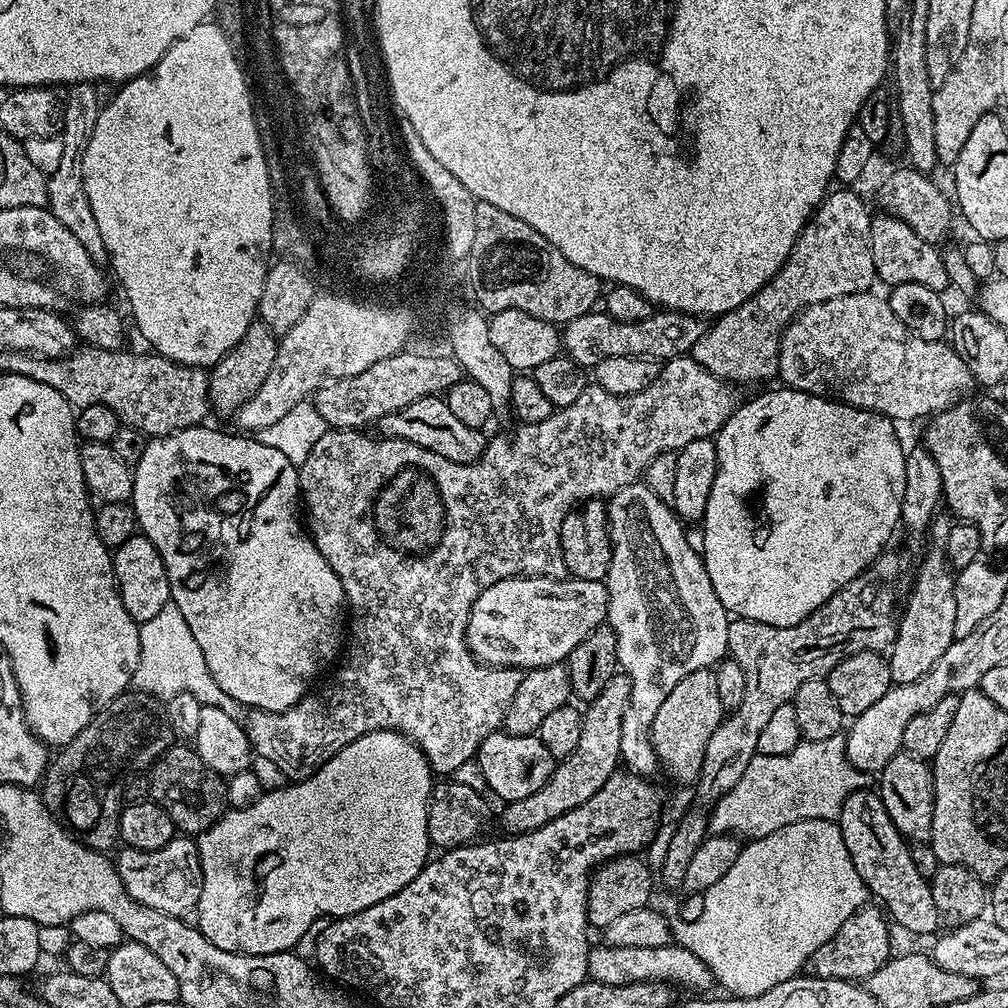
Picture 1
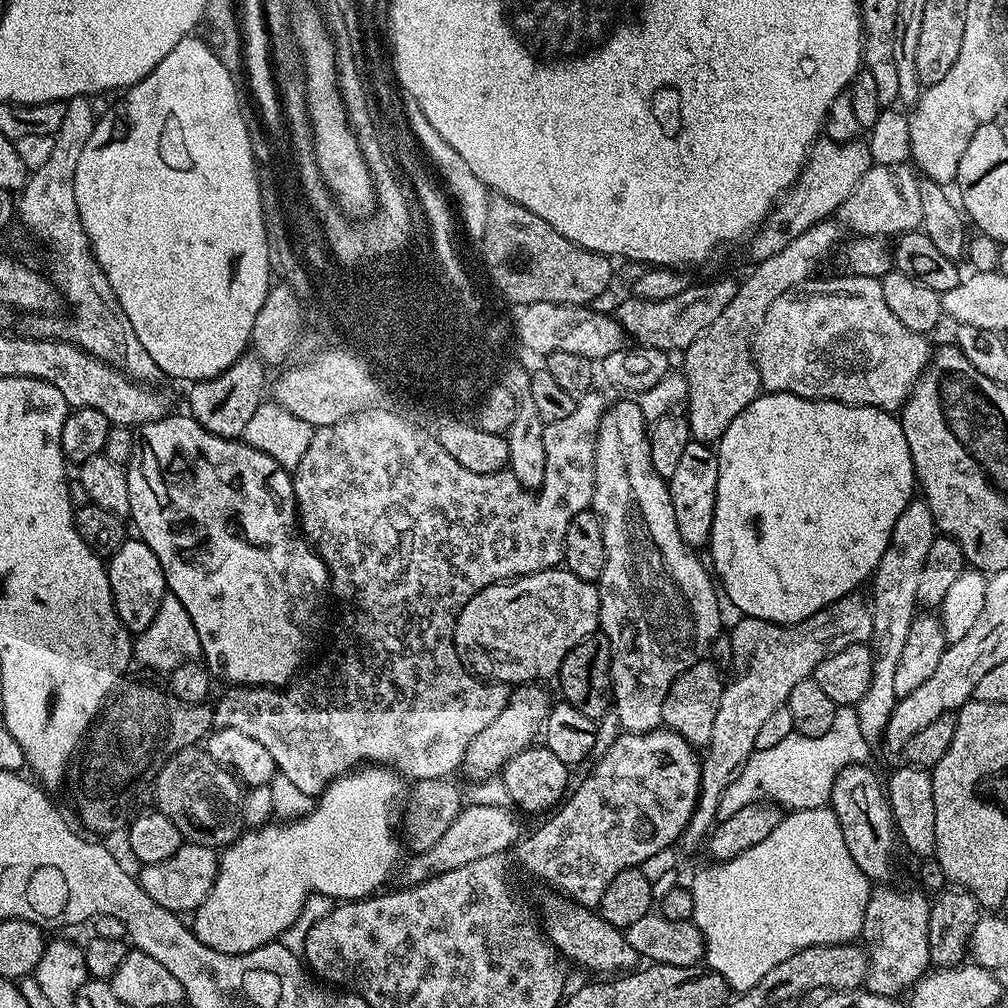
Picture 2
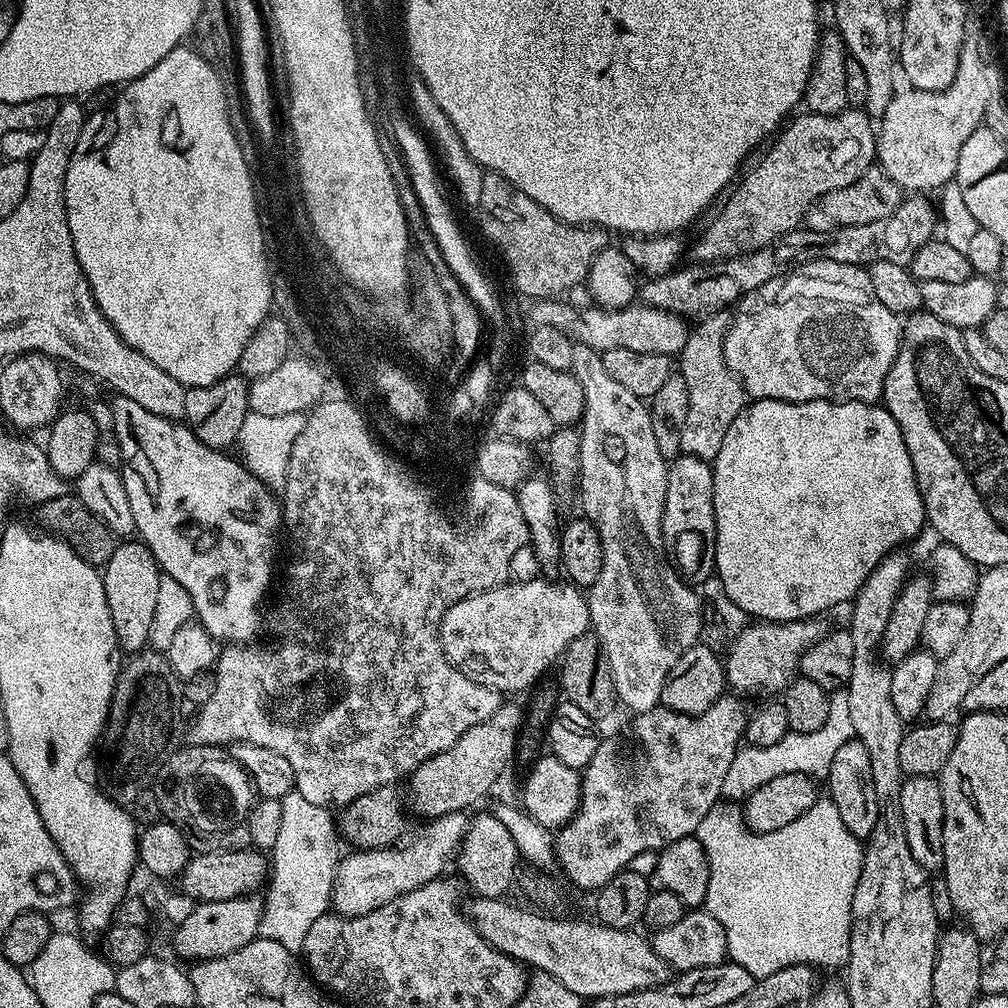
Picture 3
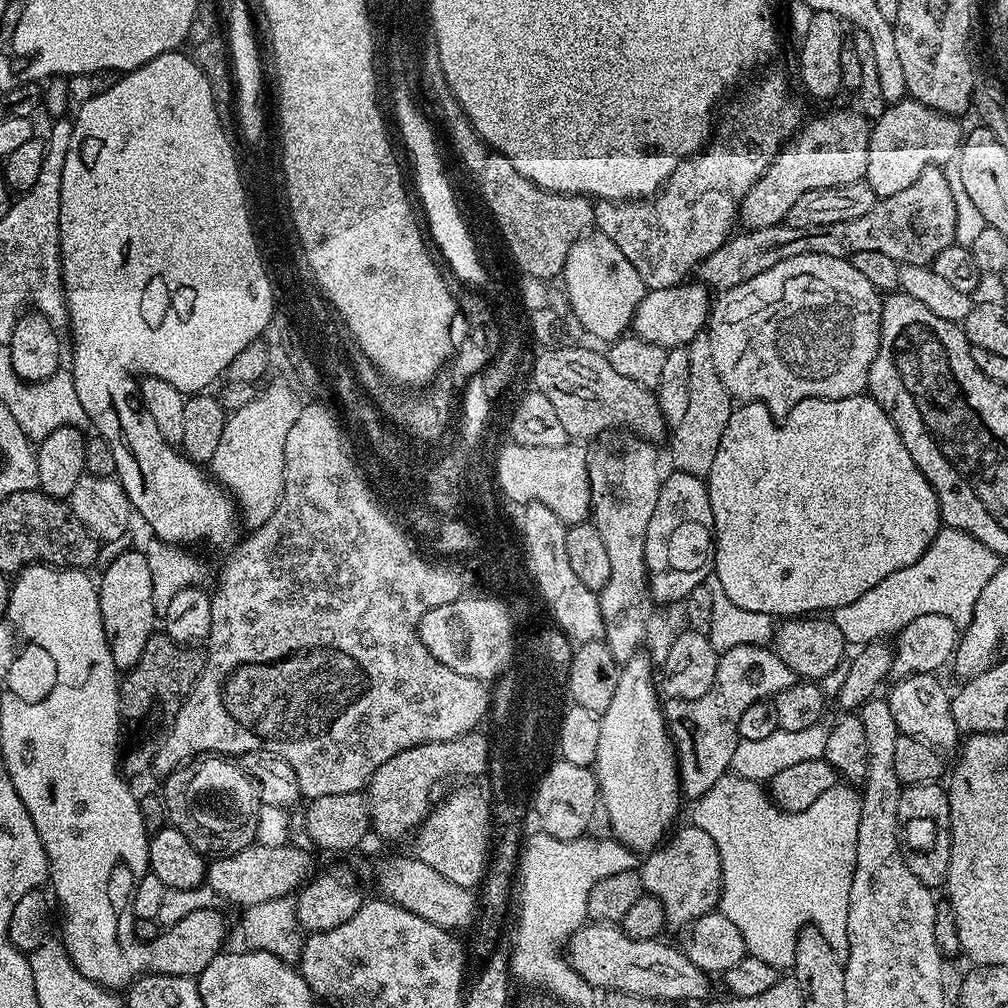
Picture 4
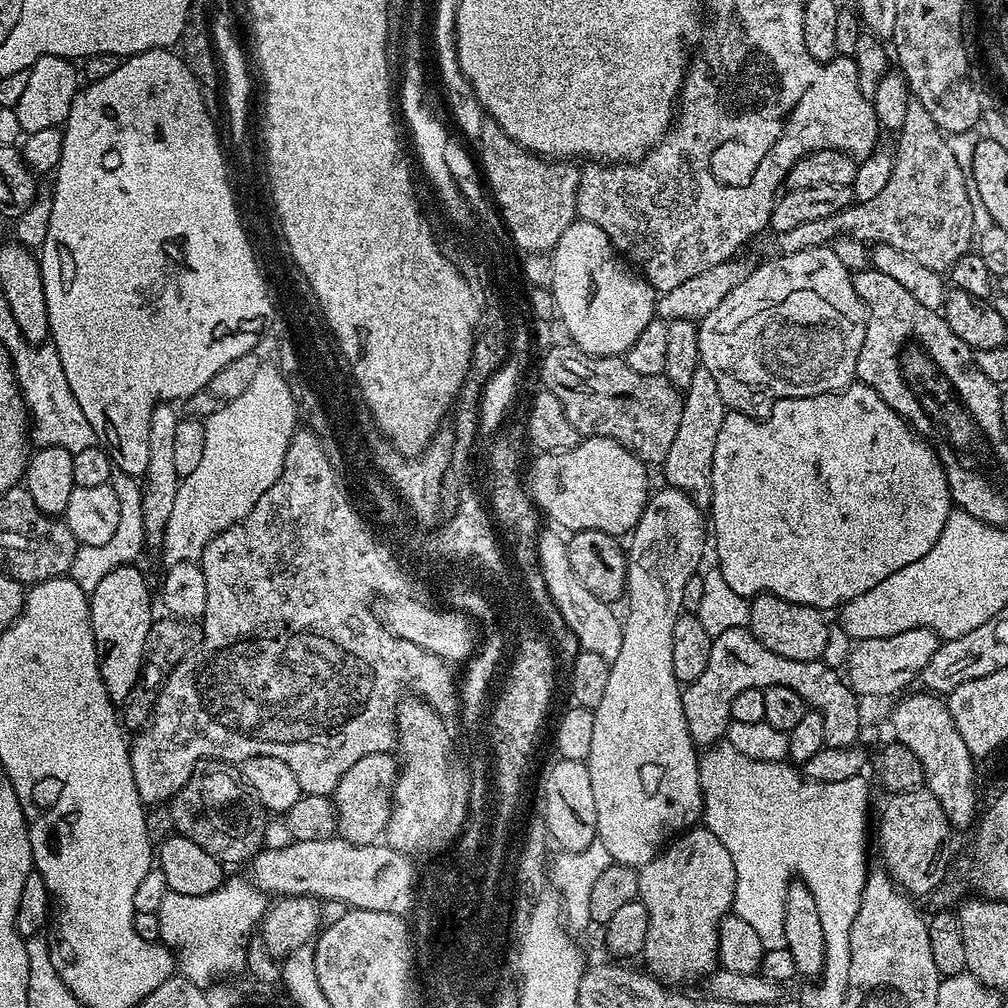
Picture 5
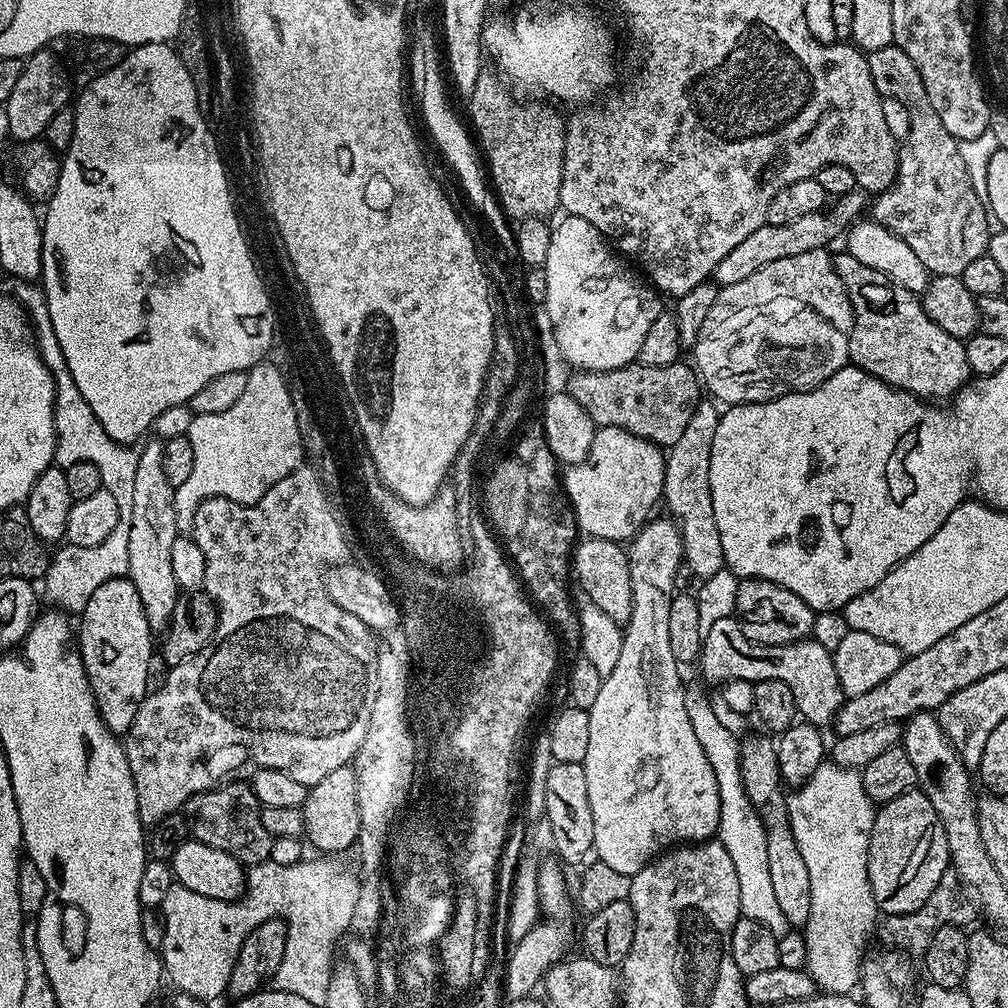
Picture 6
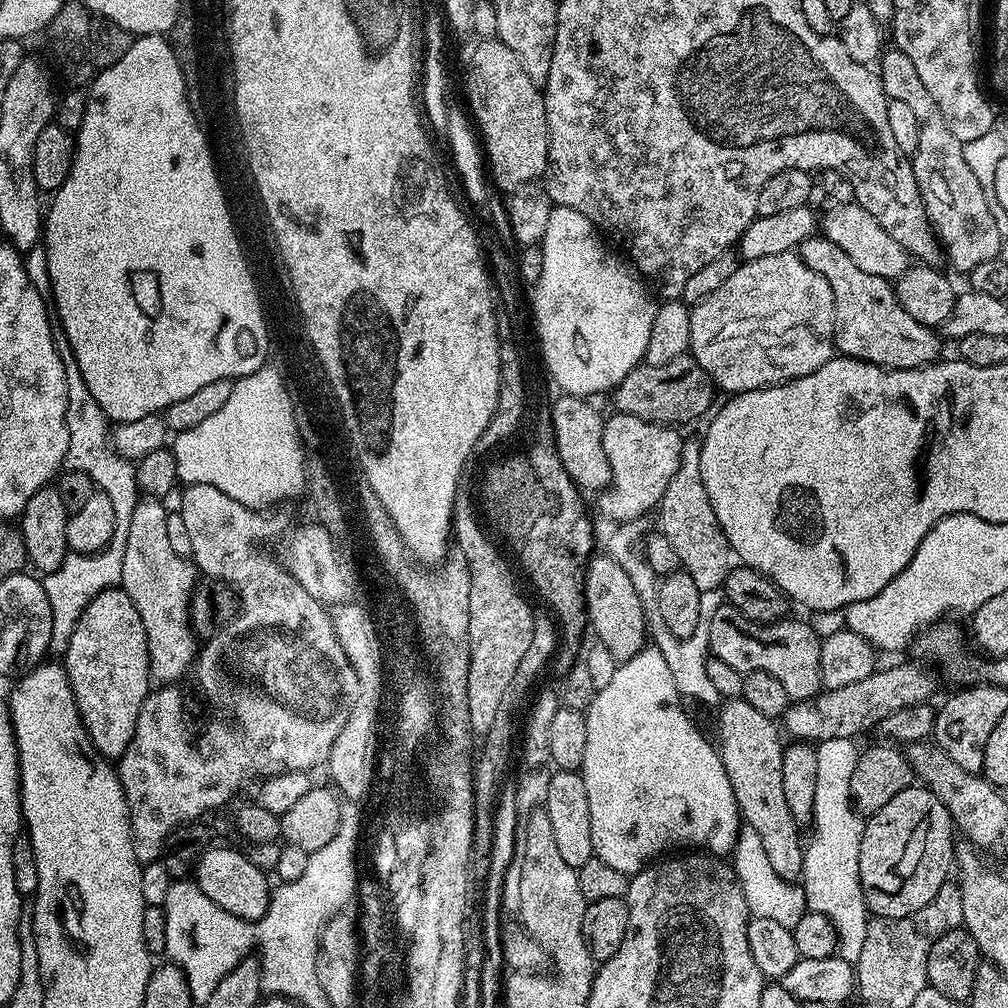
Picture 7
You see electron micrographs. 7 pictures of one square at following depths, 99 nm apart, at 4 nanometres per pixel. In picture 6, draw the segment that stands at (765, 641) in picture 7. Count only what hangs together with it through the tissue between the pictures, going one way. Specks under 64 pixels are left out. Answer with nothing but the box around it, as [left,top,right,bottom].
[698,615,846,726]

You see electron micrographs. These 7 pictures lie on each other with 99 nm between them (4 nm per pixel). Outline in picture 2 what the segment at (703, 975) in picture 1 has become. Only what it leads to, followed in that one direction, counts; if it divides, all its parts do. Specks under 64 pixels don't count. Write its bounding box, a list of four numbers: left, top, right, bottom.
[540,894,638,974]

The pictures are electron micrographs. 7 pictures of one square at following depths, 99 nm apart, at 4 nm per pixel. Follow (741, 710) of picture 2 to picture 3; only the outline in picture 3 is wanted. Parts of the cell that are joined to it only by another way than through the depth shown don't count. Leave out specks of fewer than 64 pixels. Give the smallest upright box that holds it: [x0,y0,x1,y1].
[724,619,826,693]

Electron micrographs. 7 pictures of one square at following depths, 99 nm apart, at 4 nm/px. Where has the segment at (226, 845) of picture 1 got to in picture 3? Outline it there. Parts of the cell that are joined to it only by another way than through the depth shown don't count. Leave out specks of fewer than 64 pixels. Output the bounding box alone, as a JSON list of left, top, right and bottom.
[172,894,261,962]

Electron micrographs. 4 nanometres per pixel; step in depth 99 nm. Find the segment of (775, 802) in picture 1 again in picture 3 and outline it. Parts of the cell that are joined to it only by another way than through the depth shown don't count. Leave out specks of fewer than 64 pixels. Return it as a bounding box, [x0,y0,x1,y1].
[723,690,854,802]

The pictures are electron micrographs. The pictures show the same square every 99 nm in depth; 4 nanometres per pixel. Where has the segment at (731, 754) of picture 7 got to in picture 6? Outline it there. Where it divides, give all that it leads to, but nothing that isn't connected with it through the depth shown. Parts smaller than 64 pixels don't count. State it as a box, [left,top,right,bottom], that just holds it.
[740,735,812,926]

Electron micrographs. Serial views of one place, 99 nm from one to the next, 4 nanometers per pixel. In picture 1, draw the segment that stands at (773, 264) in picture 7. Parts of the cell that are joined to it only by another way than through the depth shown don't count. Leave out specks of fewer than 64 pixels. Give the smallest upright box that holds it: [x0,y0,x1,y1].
[779,291,974,422]

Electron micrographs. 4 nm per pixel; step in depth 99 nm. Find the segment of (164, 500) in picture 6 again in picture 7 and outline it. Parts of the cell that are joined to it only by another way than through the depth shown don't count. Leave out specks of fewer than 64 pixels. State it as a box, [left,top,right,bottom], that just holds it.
[119,498,198,682]

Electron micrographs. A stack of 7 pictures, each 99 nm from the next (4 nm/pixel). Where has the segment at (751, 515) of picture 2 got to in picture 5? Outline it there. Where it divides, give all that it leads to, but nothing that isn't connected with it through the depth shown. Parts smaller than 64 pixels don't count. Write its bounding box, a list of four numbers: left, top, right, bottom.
[710,382,953,609]

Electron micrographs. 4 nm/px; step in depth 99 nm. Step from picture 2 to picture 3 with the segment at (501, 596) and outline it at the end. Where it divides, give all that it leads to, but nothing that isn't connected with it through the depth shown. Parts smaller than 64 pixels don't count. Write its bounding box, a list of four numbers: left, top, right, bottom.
[440,580,590,694]

